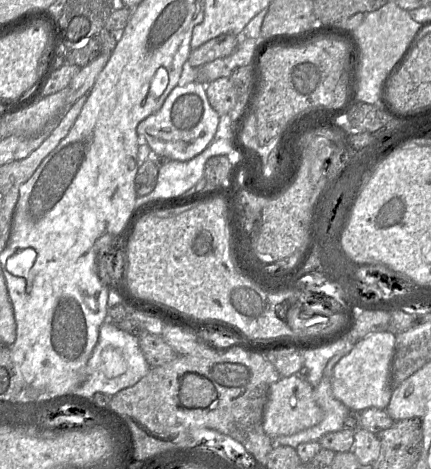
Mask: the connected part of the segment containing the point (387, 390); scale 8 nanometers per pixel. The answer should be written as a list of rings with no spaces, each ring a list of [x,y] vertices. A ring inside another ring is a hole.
[[[375,332],[359,340],[352,350],[335,365],[332,392],[349,409],[386,409],[392,396],[392,362],[395,355],[396,335]]]

